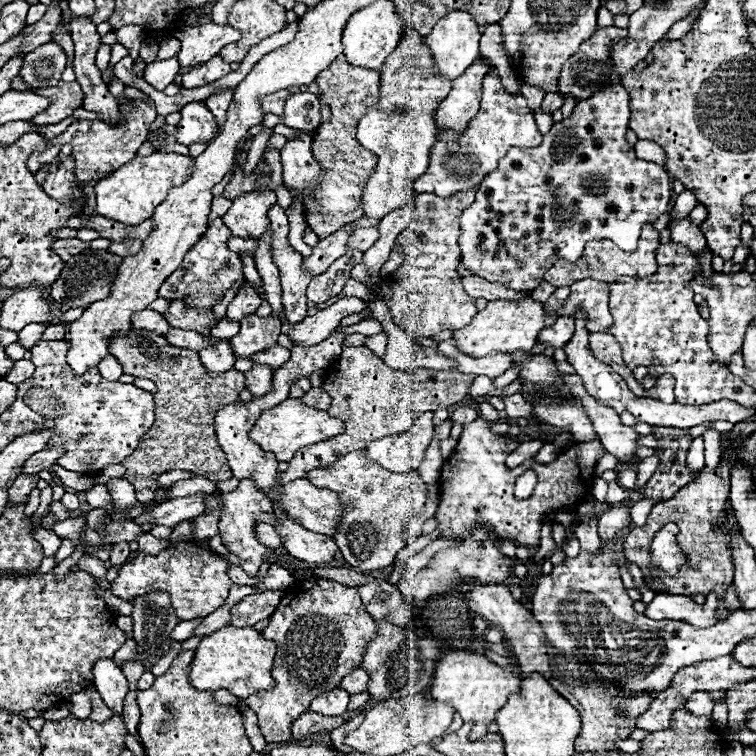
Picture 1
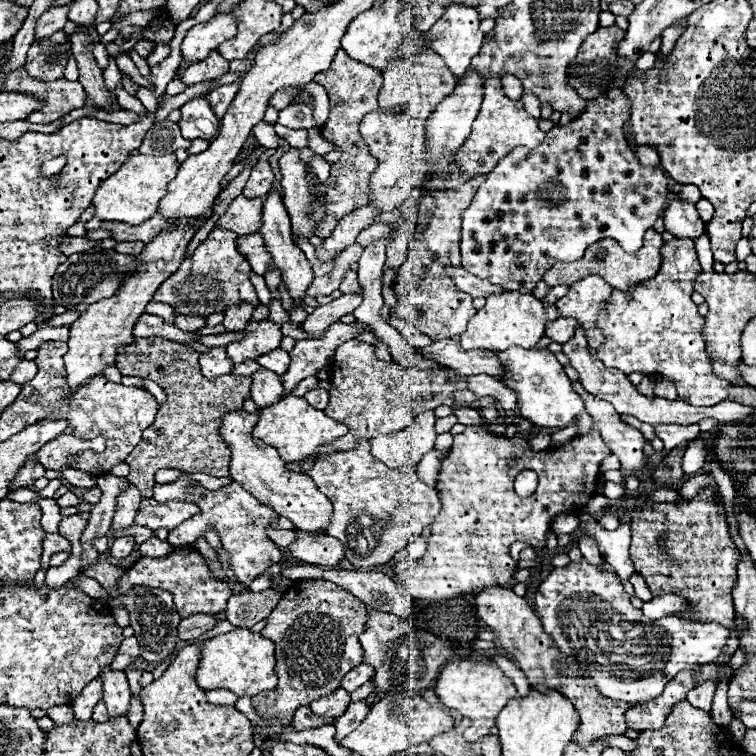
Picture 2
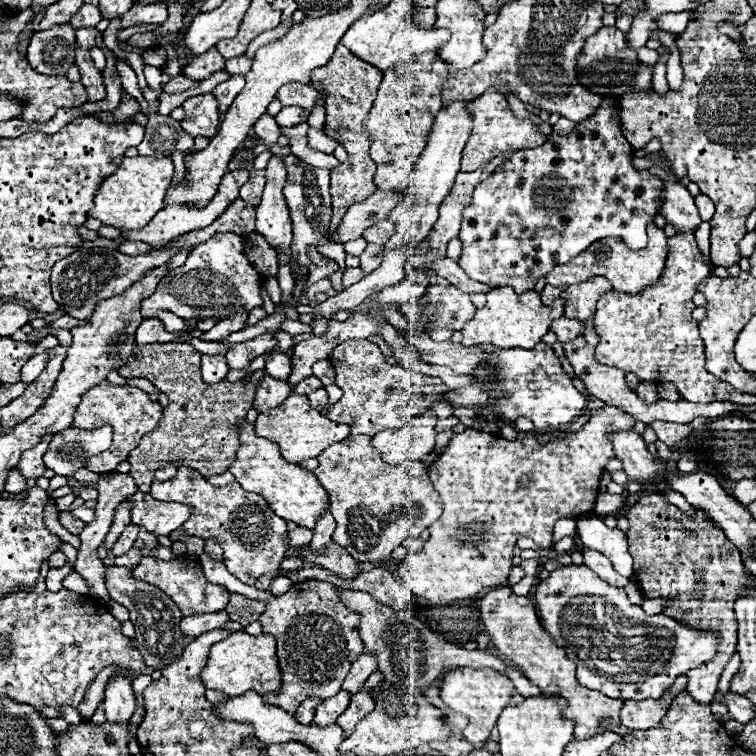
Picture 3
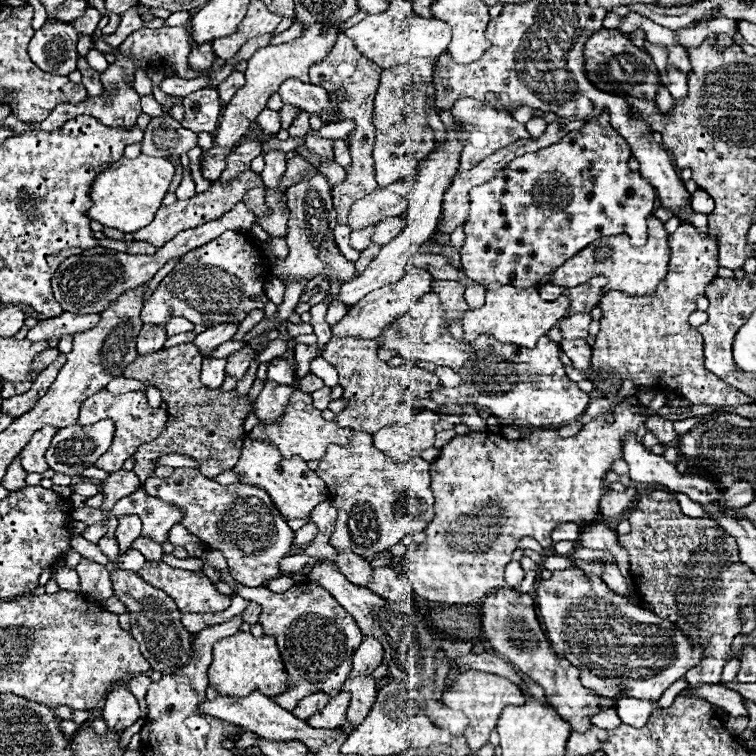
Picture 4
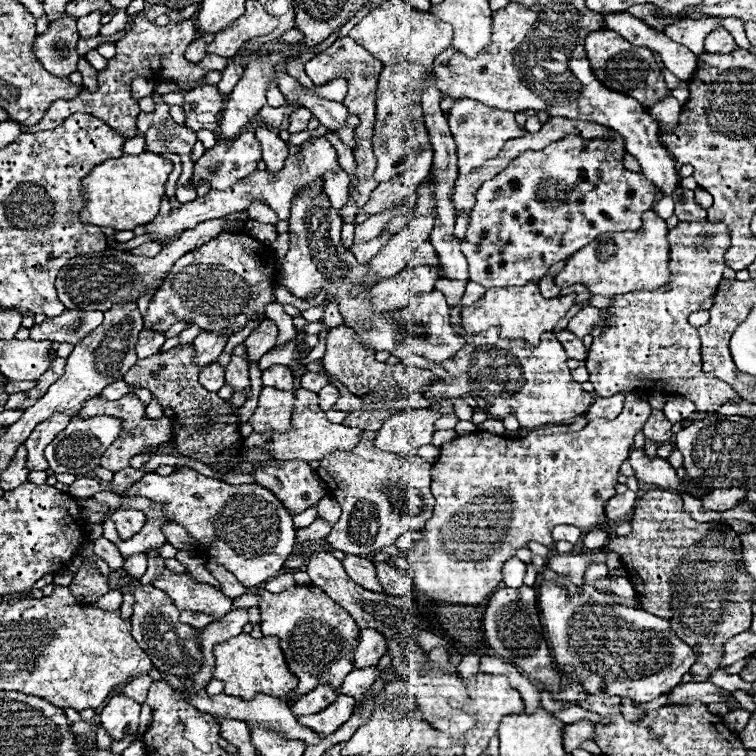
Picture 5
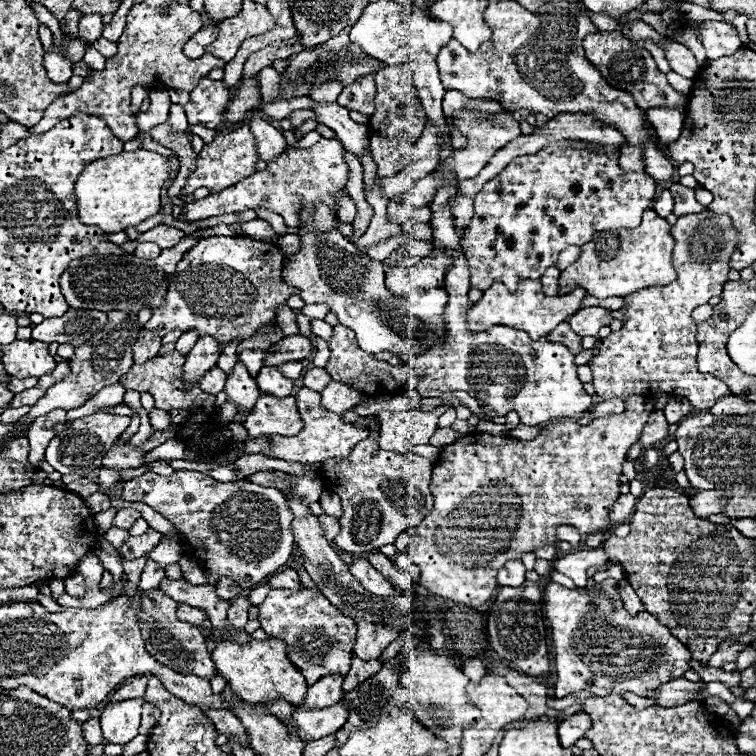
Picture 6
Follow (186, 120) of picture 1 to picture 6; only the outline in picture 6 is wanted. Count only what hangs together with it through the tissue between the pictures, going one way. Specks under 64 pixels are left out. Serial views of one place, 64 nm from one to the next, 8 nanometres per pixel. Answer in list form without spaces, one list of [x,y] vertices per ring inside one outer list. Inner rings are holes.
[[[202,78],[190,92],[190,100],[184,104],[190,124],[202,124],[212,130],[222,126],[226,106],[230,102],[230,90],[220,80]]]

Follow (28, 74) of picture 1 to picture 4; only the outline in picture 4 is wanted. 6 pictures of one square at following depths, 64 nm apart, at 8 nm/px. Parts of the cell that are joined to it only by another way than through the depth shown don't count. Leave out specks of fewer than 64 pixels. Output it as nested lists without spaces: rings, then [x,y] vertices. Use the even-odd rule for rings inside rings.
[[[48,22],[40,30],[34,32],[28,54],[40,70],[56,74],[56,76],[68,76],[72,70],[76,70],[76,40],[78,32],[68,22]]]

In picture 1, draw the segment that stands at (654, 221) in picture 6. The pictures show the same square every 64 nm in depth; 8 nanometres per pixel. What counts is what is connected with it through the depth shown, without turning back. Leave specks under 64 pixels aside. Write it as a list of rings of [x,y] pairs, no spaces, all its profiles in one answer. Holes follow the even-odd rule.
[[[652,224],[644,226],[644,230],[640,234],[638,250],[634,250],[634,252],[624,252],[610,240],[592,240],[592,242],[586,242],[586,248],[584,248],[584,254],[580,256],[580,260],[576,260],[576,262],[568,262],[568,260],[556,262],[544,274],[544,280],[550,282],[552,286],[560,288],[560,286],[570,286],[572,282],[582,280],[582,278],[596,278],[596,280],[602,280],[602,282],[616,282],[618,278],[624,278],[624,276],[630,276],[630,278],[652,276],[652,274],[656,274],[656,268],[658,268],[658,264],[656,264],[658,244],[660,244],[660,234],[654,230]]]

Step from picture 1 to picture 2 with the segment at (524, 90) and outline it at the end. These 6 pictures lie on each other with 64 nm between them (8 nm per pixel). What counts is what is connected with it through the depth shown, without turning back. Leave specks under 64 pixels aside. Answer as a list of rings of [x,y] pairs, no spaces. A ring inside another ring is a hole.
[[[524,92],[522,94],[522,104],[524,104],[524,108],[526,108],[528,114],[532,114],[534,118],[538,118],[538,114],[540,114],[540,100],[538,100],[536,94]]]

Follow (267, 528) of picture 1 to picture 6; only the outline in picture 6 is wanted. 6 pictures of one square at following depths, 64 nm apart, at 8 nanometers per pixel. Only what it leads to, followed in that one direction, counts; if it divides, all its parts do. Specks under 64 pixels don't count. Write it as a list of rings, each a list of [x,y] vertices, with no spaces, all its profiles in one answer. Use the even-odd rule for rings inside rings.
[[[322,514],[322,516],[320,516],[320,524],[322,524],[322,528],[324,528],[324,538],[328,538],[328,540],[332,542],[332,540],[334,540],[334,536],[338,534],[338,530],[340,530],[338,520],[336,520],[336,518],[332,518],[332,516]]]

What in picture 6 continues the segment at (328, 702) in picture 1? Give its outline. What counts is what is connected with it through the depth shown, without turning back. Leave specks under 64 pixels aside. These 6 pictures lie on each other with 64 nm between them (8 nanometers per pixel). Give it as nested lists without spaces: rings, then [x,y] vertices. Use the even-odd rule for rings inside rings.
[[[342,698],[340,704],[328,706],[324,710],[302,710],[296,708],[292,714],[292,724],[296,730],[290,730],[290,734],[298,736],[304,742],[318,740],[330,734],[336,734],[348,718],[348,706],[346,700]]]

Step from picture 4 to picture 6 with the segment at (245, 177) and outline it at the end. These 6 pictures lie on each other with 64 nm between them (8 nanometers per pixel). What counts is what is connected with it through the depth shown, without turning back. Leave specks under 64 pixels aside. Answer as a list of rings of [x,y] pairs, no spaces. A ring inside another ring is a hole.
[[[320,138],[312,148],[288,148],[276,162],[268,164],[266,170],[254,172],[252,176],[240,180],[236,186],[230,186],[222,192],[212,192],[202,200],[194,200],[186,204],[178,216],[178,220],[200,222],[212,216],[222,216],[230,212],[244,212],[254,208],[268,208],[280,214],[286,226],[298,224],[298,214],[306,202],[324,202],[336,212],[336,192],[342,192],[348,182],[348,166],[344,162],[344,148],[338,138]]]

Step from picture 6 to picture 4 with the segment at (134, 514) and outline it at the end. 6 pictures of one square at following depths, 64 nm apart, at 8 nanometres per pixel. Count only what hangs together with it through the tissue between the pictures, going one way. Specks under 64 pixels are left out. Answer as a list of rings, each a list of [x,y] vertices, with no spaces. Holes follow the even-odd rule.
[[[120,516],[118,520],[120,520],[120,524],[116,530],[116,540],[118,540],[120,552],[126,552],[130,548],[130,544],[140,536],[142,522],[138,516]]]

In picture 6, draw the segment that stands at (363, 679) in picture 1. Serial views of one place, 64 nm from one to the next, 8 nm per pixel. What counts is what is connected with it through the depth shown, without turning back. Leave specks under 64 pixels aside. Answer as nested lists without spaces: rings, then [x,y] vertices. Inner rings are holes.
[[[358,622],[354,654],[364,662],[378,660],[386,650],[386,646],[396,638],[396,632],[398,632],[396,628],[388,628],[382,624]]]

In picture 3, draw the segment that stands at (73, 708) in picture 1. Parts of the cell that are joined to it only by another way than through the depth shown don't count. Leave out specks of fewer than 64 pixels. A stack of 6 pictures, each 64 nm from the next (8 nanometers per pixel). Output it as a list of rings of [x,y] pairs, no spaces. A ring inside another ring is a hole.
[[[108,666],[108,668],[104,668],[102,672],[98,672],[98,676],[96,676],[96,678],[92,680],[92,684],[88,686],[86,696],[84,696],[82,704],[78,706],[78,712],[80,712],[80,716],[82,716],[84,720],[90,718],[90,716],[94,714],[94,710],[98,708],[98,704],[103,701],[106,682],[108,682],[108,678],[110,678],[112,674],[116,674],[116,670],[118,670],[118,666]]]

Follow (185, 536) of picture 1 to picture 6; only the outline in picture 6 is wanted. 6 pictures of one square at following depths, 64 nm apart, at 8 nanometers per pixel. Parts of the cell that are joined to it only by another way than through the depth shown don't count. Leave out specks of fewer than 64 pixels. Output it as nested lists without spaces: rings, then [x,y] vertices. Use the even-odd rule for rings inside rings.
[[[180,470],[170,476],[160,476],[154,472],[146,472],[126,484],[122,484],[120,496],[128,502],[144,502],[160,512],[166,520],[170,520],[188,542],[186,552],[190,550],[196,560],[206,568],[210,582],[216,584],[220,576],[228,576],[238,582],[240,588],[252,588],[270,574],[278,572],[290,558],[294,538],[292,538],[292,512],[286,504],[284,494],[270,486],[258,486],[246,480],[236,482],[218,482],[204,472],[196,470]]]

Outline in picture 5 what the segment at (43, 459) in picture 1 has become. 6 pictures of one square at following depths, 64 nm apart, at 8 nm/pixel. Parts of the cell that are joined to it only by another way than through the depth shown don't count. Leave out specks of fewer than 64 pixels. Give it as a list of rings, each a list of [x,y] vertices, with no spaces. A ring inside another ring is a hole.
[[[94,416],[94,418],[88,418],[88,420],[70,420],[70,424],[66,426],[66,430],[62,430],[44,450],[44,456],[50,464],[50,468],[56,472],[56,474],[62,474],[62,472],[70,472],[74,476],[86,476],[86,464],[92,466],[100,462],[104,450],[118,438],[122,430],[122,424],[118,418],[112,418],[112,416]]]

